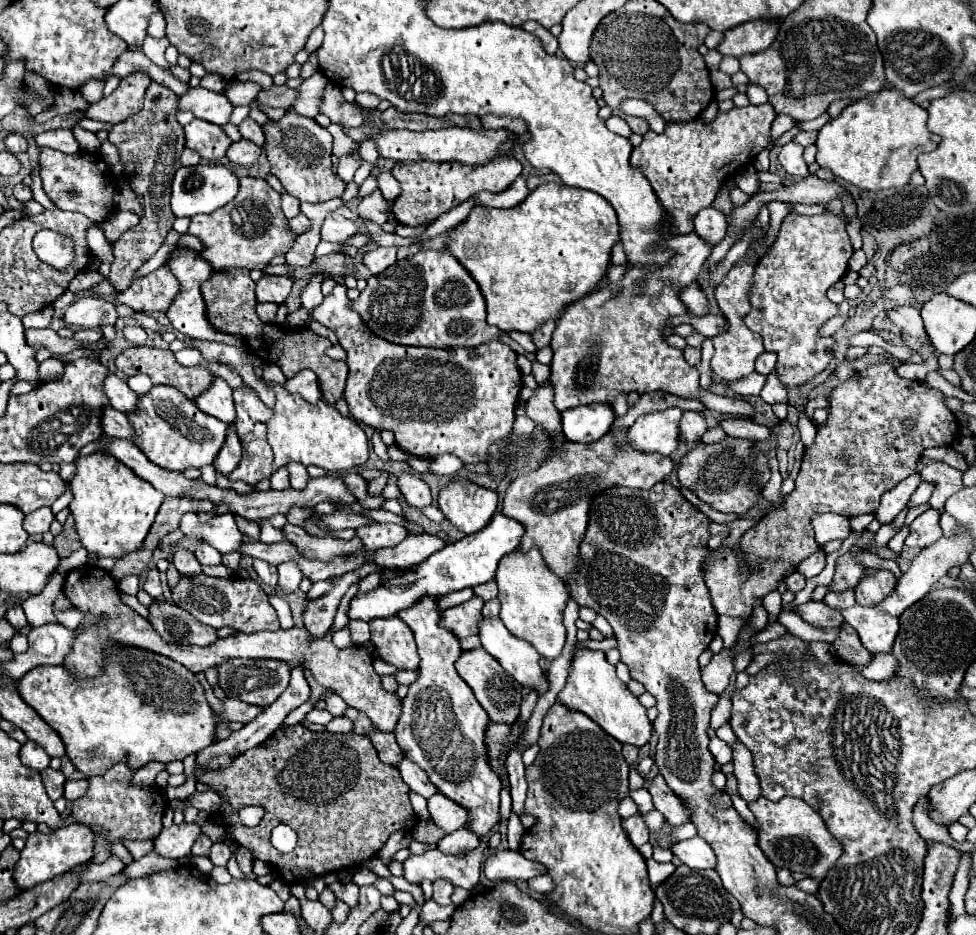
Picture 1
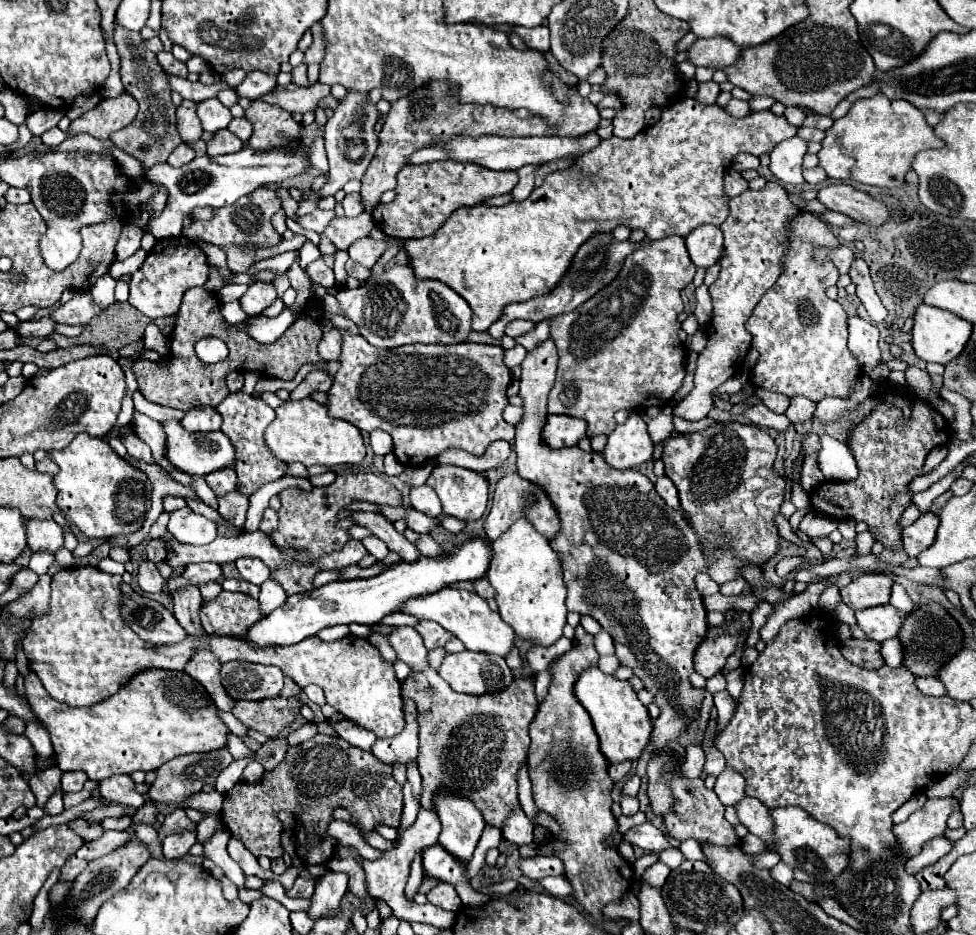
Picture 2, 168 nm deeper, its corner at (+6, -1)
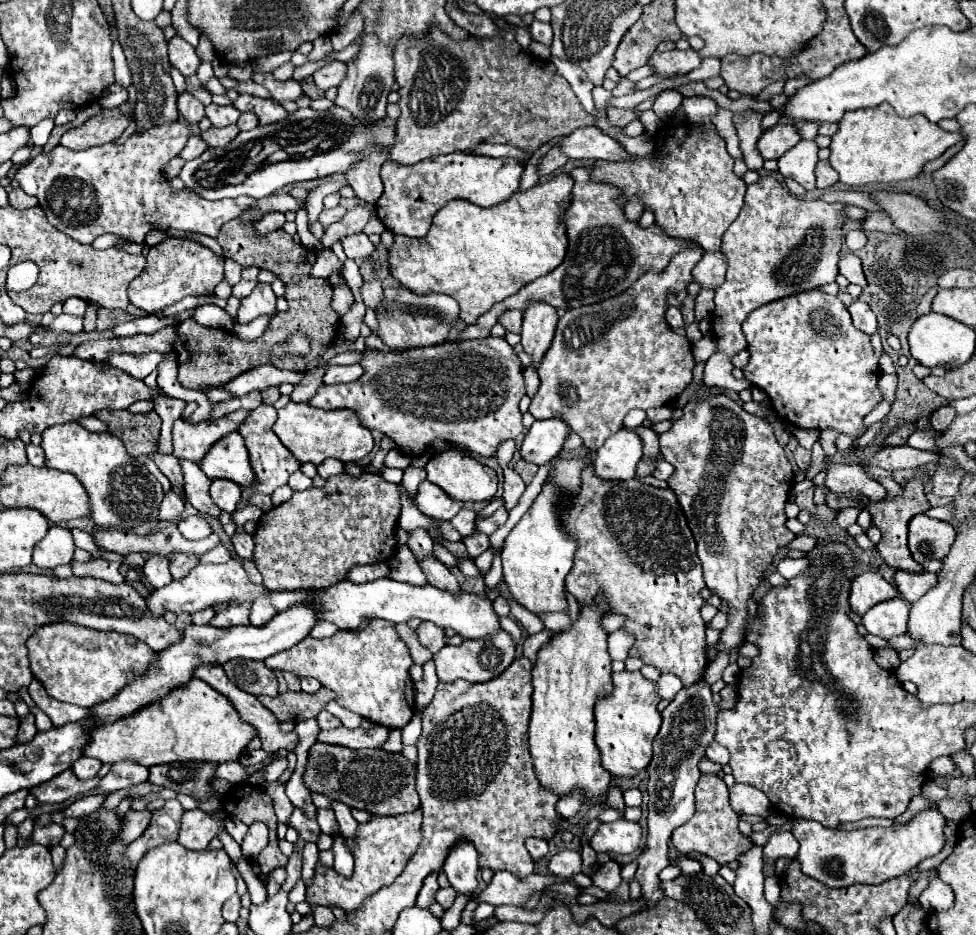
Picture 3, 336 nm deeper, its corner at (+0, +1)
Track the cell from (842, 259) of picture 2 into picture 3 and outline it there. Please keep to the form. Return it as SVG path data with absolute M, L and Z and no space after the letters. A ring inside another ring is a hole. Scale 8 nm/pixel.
M770 174L760 176L758 182L750 184L746 190L744 206L738 214L738 218L730 224L730 228L722 236L722 248L720 252L726 256L726 282L716 290L714 296L714 312L712 312L712 326L714 326L714 338L718 342L718 352L708 358L704 368L704 382L709 387L719 387L733 390L737 393L748 388L750 382L736 379L732 376L732 364L730 358L746 348L742 322L748 318L748 314L772 300L780 300L786 296L794 296L800 292L814 290L824 284L832 284L838 276L838 252L842 250L842 226L846 224L848 216L844 212L842 202L824 202L824 200L800 200L788 194L788 190Z

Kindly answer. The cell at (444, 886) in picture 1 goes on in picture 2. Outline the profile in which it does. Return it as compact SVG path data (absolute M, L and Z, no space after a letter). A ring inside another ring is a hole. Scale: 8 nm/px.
M442 880L426 894L426 898L428 898L430 904L434 904L434 906L438 906L442 910L450 910L450 912L456 912L460 908L460 904L462 904L456 890L454 890L454 886L450 886L450 884L442 882Z

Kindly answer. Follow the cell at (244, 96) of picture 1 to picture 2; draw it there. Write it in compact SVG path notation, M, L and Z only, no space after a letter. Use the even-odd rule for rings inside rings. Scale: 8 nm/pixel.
M250 72L246 80L236 88L236 94L242 98L258 100L262 94L270 92L276 86L276 76L262 74L262 72Z

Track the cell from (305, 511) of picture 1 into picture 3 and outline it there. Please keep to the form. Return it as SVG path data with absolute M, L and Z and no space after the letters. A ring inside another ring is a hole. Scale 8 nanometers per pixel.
M346 472L326 480L322 488L294 492L290 500L264 512L254 534L254 562L270 590L328 588L348 576L356 564L388 562L396 556L400 490L380 474L358 478Z

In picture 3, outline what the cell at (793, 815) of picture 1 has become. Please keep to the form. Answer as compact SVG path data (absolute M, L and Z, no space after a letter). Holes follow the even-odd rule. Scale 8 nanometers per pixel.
M924 810L908 824L892 824L890 828L864 828L842 832L826 828L820 822L808 822L794 818L794 838L800 842L796 860L806 876L826 884L828 888L840 888L850 884L882 884L898 876L910 876L910 872L926 858L936 856L944 848L944 822L946 818L938 810Z

